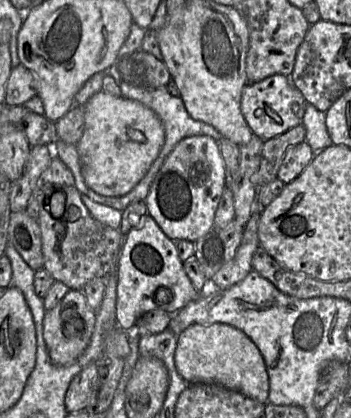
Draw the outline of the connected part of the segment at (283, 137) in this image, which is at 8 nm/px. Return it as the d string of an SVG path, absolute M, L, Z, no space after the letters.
M300 124L264 142L260 167L256 175L257 195L259 189L278 178L278 172L287 150L304 141L306 141L306 129L303 124Z

